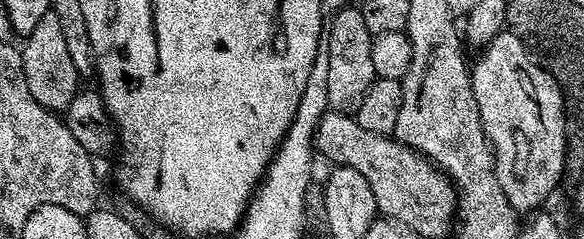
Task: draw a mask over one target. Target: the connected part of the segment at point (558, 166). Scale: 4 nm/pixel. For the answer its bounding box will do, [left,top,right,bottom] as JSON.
[471,29,567,213]

